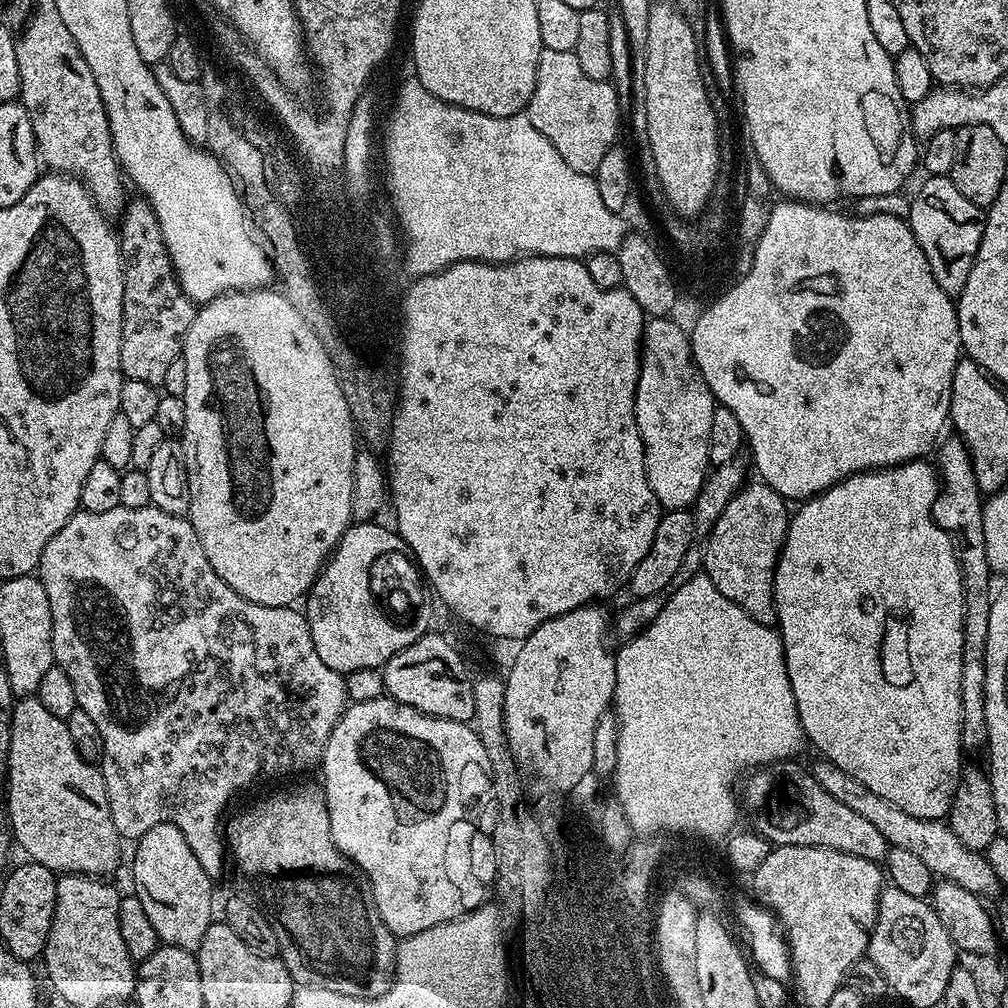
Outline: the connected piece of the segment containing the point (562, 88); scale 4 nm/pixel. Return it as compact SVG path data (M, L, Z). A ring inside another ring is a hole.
M541 51L534 94L528 103L526 115L534 130L538 130L538 134L542 134L554 146L554 150L562 154L562 162L566 162L570 170L592 176L606 152L617 143L616 135L620 132L620 100L610 85L608 80L595 80L590 78L590 74L585 74L575 52Z

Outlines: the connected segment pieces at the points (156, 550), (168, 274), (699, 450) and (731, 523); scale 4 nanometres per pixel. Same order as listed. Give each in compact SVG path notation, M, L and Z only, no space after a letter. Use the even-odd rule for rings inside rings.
M151 506L147 508L119 507L114 510L105 510L103 514L77 510L70 518L70 522L66 522L66 526L62 526L62 530L58 530L58 534L54 534L54 538L50 538L50 542L46 542L46 550L42 550L38 575L42 586L46 586L46 598L50 598L50 610L52 611L52 659L55 667L66 670L66 675L69 676L70 682L74 682L74 694L76 695L77 705L82 710L86 710L86 714L90 714L90 718L94 718L98 730L102 733L104 758L100 761L98 767L106 782L106 794L110 802L110 814L114 818L114 826L118 830L118 834L125 841L135 842L140 839L142 834L146 834L146 830L150 830L159 824L178 826L178 830L182 830L182 834L186 838L190 850L194 850L198 862L202 862L204 873L207 876L219 878L224 872L224 856L226 860L226 840L225 837L224 840L220 837L220 819L223 818L224 811L228 808L228 803L239 792L246 791L251 784L256 784L259 780L280 780L283 776L292 776L295 772L304 772L307 768L314 767L315 764L317 767L323 761L326 742L330 738L334 726L340 721L340 715L342 715L346 705L349 703L348 695L344 689L344 676L341 673L330 670L326 666L326 662L322 662L318 650L314 650L314 638L310 634L307 615L303 611L295 612L297 609L292 606L275 608L274 606L255 604L246 598L242 598L242 594L230 590L230 586L226 586L226 582L222 582L222 578L218 578L214 566L210 566L210 562L206 558L206 550L202 550L202 542L198 542L198 534L194 530L191 519L184 516L166 514L160 508L153 508Z
M135 199L127 201L119 221L120 228L118 224L120 259L124 262L124 321L120 368L126 380L160 386L166 378L166 369L169 368L170 362L182 355L184 336L190 330L190 322L196 317L197 305L176 280L176 273L172 270L172 259L164 245L162 230L154 210L149 206L147 199Z
M652 318L645 323L640 380L636 383L635 404L644 404L648 396L656 396L656 388L660 388L660 384L664 384L664 501L660 506L664 510L688 510L695 505L699 492L709 477L710 418L714 418L718 401L706 386L705 379L697 368L687 329L672 321L672 318Z
M763 482L745 483L740 491L734 493L721 516L707 533L708 545L702 548L703 571L751 620L769 626L776 624L776 564L780 561L780 551L784 549L784 538L788 535L790 508L784 497L780 496L769 484Z

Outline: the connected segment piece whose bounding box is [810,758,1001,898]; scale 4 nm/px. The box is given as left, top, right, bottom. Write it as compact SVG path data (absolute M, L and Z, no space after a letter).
M820 758L817 761L816 765L811 765L810 771L818 785L822 786L831 797L838 798L843 805L850 806L850 809L854 810L859 817L866 818L880 834L885 836L891 847L911 850L925 866L930 866L933 877L950 880L962 886L962 890L970 890L975 896L981 898L989 898L988 896L1001 891L1000 883L990 866L987 855L984 852L970 850L970 846L962 846L958 834L954 834L954 830L949 828L944 820L914 818L898 810L898 806L886 802L886 798L874 794L874 790L866 790L862 782L858 782L853 776L846 774L846 770L834 766L829 760Z

